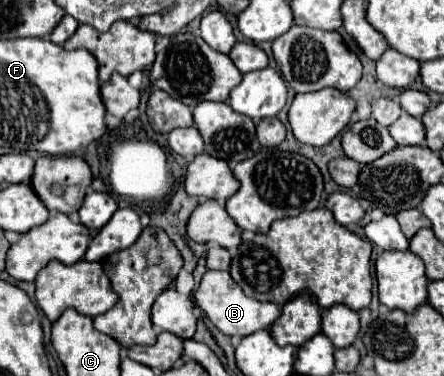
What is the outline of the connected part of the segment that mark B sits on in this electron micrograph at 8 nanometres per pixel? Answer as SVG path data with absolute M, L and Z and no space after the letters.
M207 270L195 292L195 300L207 312L209 320L227 336L249 336L257 330L269 330L281 316L281 308L277 304L249 298L225 270Z

